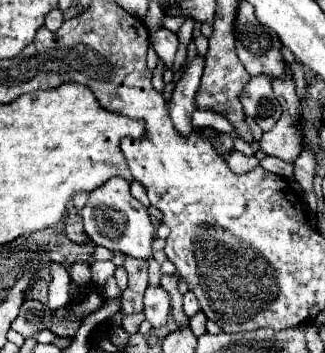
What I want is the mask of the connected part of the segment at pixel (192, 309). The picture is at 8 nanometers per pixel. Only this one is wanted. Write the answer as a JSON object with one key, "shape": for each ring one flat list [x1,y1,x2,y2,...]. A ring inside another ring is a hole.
{"shape":[[188,291,188,293,184,295,184,305,182,305,182,309,184,309,184,315,186,315,186,317,194,317,194,315,200,311,198,299,192,295,192,291]]}

